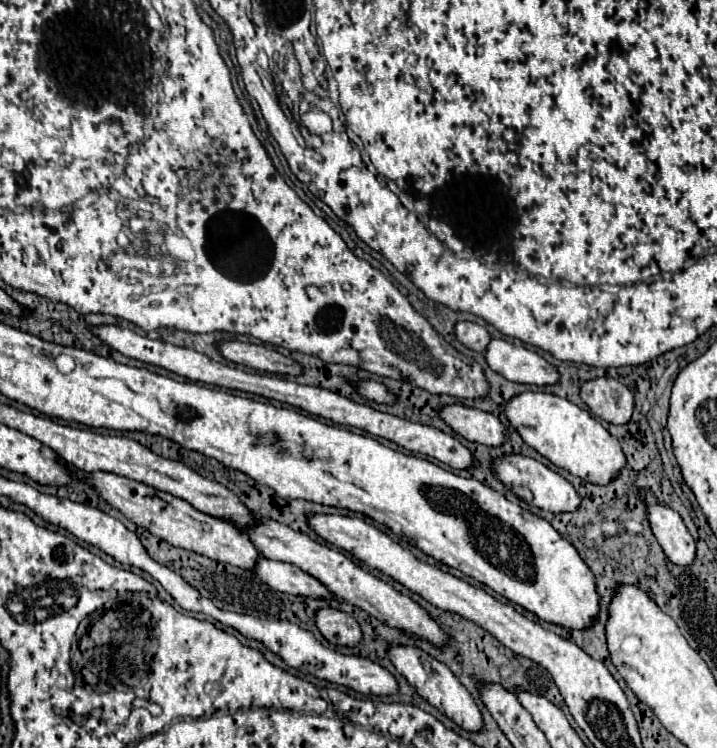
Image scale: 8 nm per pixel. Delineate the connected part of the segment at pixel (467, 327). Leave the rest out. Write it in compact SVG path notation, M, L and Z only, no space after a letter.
M458 322L456 324L456 338L470 350L476 352L486 352L488 344L490 344L490 334L484 326L476 324L476 322Z

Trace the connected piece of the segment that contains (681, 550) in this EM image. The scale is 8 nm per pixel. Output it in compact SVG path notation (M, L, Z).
M644 492L644 498L648 504L648 520L652 532L668 560L676 566L692 566L696 560L696 542L690 536L680 514L672 508L660 506L650 492Z

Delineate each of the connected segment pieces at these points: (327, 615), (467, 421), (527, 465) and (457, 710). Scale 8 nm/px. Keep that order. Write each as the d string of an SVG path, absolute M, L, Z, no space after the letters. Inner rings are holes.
M332 608L318 610L316 626L322 636L334 646L358 646L362 642L362 630L358 622L346 612Z
M452 404L440 410L440 418L460 436L470 442L478 442L484 446L500 448L506 444L506 430L502 422L490 412L482 412L476 408L466 408L460 404Z
M510 454L510 456L502 456L494 464L498 468L496 476L506 488L510 488L510 490L528 488L532 492L532 504L534 506L538 506L542 510L548 510L548 512L554 512L554 514L576 512L580 508L582 500L580 500L578 492L574 490L574 486L566 478L562 478L558 472L544 466L542 462L538 462L534 458L528 458L528 456L520 456L520 454Z
M392 646L390 660L396 666L396 670L408 680L408 684L418 692L418 696L422 696L428 704L438 708L444 716L448 716L462 730L466 730L466 732L484 730L484 718L482 718L472 694L458 682L458 678L448 670L448 666L430 658L426 652L422 652L418 648L410 648L410 646Z

